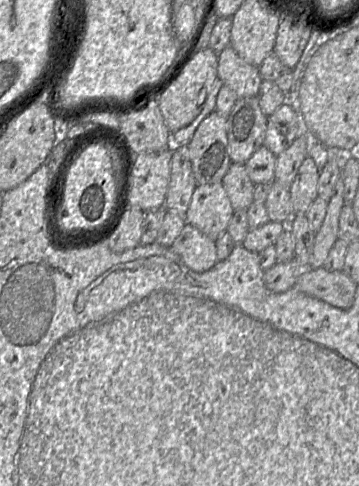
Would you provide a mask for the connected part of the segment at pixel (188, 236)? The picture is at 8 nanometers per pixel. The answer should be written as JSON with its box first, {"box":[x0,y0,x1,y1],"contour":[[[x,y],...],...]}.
{"box":[171,223,218,272],"contour":[[[190,223],[185,224],[171,248],[195,272],[205,272],[218,261],[215,240]]]}

